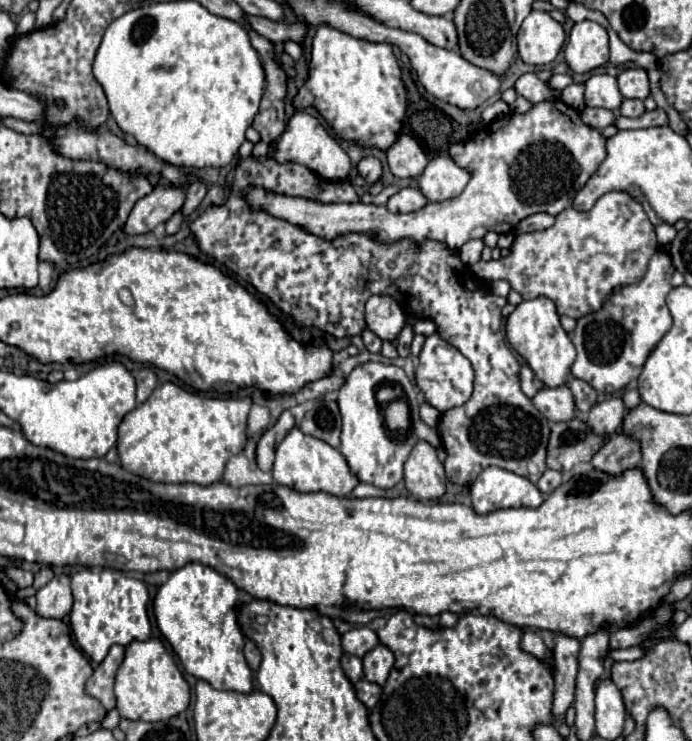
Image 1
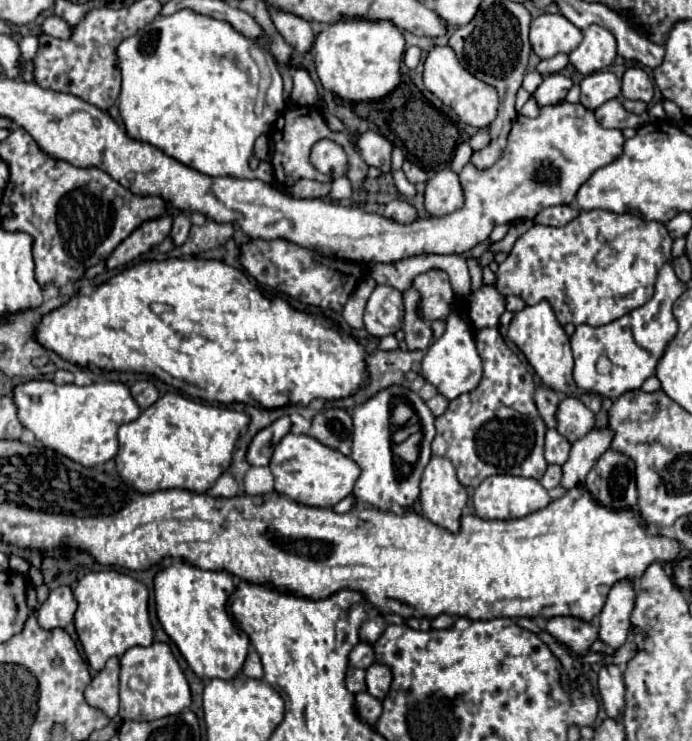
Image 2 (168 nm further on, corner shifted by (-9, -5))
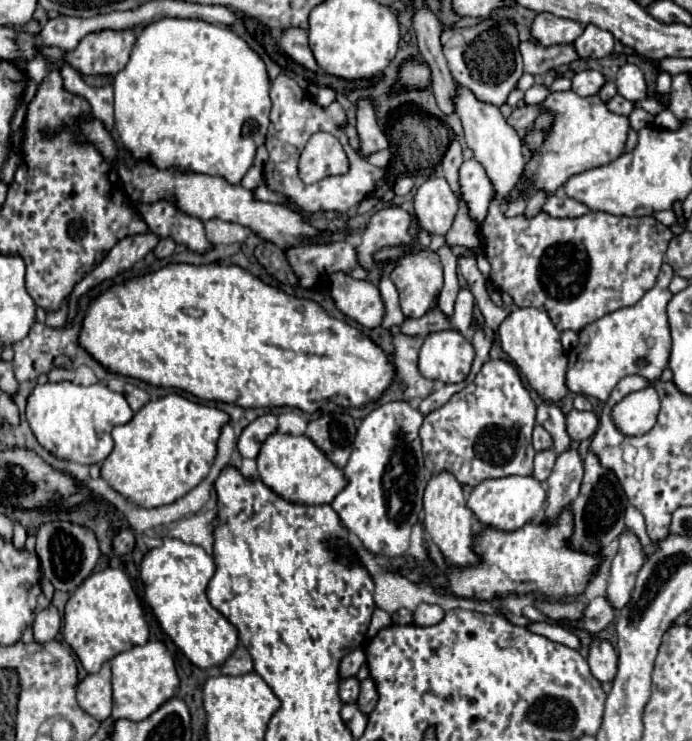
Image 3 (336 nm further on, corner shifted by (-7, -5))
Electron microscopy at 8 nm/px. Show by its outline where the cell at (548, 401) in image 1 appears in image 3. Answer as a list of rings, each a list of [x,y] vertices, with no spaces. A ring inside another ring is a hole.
[[[572,410],[566,416],[566,428],[568,428],[568,434],[572,440],[582,442],[582,440],[588,440],[594,436],[594,432],[598,428],[598,418],[594,412]]]

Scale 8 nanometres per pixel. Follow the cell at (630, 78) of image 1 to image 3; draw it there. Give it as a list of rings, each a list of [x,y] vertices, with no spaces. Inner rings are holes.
[[[624,64],[618,70],[616,86],[618,86],[618,94],[622,94],[630,102],[636,102],[636,100],[642,100],[648,96],[644,74],[636,64]]]

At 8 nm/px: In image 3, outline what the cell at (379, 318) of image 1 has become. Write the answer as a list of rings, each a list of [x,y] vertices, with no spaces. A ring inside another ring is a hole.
[[[336,272],[328,280],[328,294],[334,306],[348,318],[366,328],[376,328],[384,318],[384,302],[378,286],[368,280],[354,280],[348,274]]]

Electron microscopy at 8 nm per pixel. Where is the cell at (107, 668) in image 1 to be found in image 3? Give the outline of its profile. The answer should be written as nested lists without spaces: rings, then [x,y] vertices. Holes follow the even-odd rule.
[[[104,664],[100,672],[88,674],[76,688],[76,698],[80,708],[94,716],[98,722],[106,720],[112,710],[112,684],[110,666]]]

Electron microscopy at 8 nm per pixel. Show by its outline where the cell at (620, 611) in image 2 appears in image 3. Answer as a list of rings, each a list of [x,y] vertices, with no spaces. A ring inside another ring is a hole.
[[[626,528],[626,532],[620,534],[620,546],[612,560],[612,574],[606,590],[606,596],[614,608],[622,608],[630,600],[636,574],[642,568],[642,564],[644,564],[642,544],[638,536],[630,528]]]

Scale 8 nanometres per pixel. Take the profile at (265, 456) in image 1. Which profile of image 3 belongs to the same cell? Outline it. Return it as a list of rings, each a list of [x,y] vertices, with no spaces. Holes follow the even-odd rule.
[[[264,414],[264,416],[258,416],[254,422],[250,422],[240,438],[238,438],[238,450],[244,458],[256,458],[258,452],[260,452],[260,446],[262,442],[274,434],[278,428],[278,422],[276,422],[276,416],[272,414]]]

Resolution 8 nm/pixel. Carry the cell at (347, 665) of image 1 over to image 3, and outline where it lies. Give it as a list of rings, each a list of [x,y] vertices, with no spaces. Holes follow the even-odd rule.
[[[346,678],[340,682],[340,698],[342,702],[356,702],[360,692],[360,682],[356,678]]]

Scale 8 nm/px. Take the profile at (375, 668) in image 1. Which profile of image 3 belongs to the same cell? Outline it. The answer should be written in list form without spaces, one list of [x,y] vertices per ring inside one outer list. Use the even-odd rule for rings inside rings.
[[[370,678],[362,680],[362,684],[360,684],[360,696],[358,696],[358,702],[356,702],[358,708],[360,708],[364,714],[370,714],[370,712],[374,710],[376,702],[378,702],[378,692],[376,692],[374,682],[372,682]]]

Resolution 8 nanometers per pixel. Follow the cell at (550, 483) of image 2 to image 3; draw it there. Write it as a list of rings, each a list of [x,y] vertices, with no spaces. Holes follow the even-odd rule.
[[[550,448],[550,450],[542,450],[542,452],[536,452],[536,458],[534,458],[534,478],[536,480],[546,480],[554,468],[554,462],[556,462],[556,452]]]

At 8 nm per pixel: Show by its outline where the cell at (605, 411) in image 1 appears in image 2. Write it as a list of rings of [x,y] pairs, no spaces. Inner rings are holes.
[[[606,426],[606,428],[592,428],[584,438],[576,440],[572,444],[568,462],[562,466],[564,472],[562,486],[564,488],[582,486],[586,474],[598,462],[600,454],[604,454],[610,448],[612,438],[614,438],[614,430]]]

